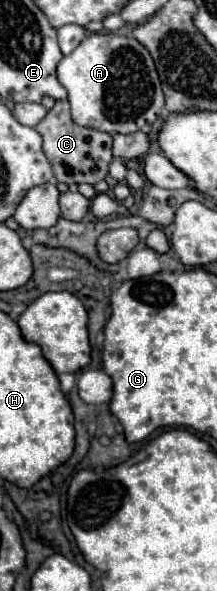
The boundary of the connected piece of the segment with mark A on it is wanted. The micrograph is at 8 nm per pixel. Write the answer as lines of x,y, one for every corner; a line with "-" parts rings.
90,34
80,46
64,56
58,64
58,82
68,90
68,102
72,106
72,120
84,128
94,128
108,134
130,134
154,124
164,108
164,94
160,78
150,52
136,40
120,34

